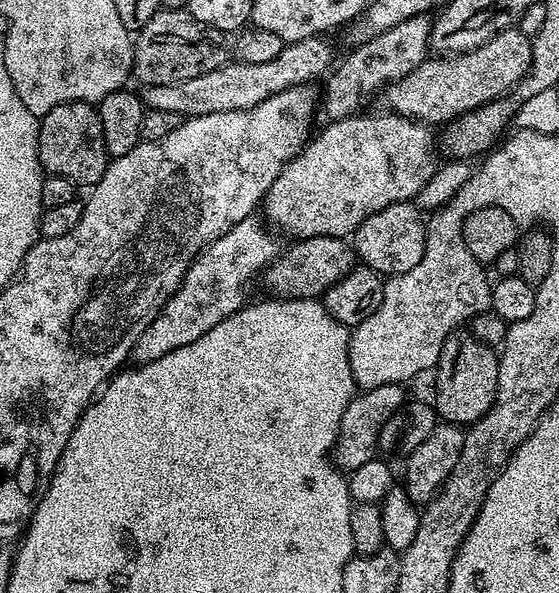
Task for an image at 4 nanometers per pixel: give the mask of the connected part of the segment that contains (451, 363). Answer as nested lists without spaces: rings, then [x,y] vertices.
[[[454,333],[445,339],[443,349],[439,353],[439,361],[435,368],[437,380],[433,383],[431,402],[437,408],[437,414],[444,422],[458,425],[477,425],[485,414],[494,410],[497,402],[497,386],[499,385],[498,352],[492,347],[483,345],[472,333]]]

